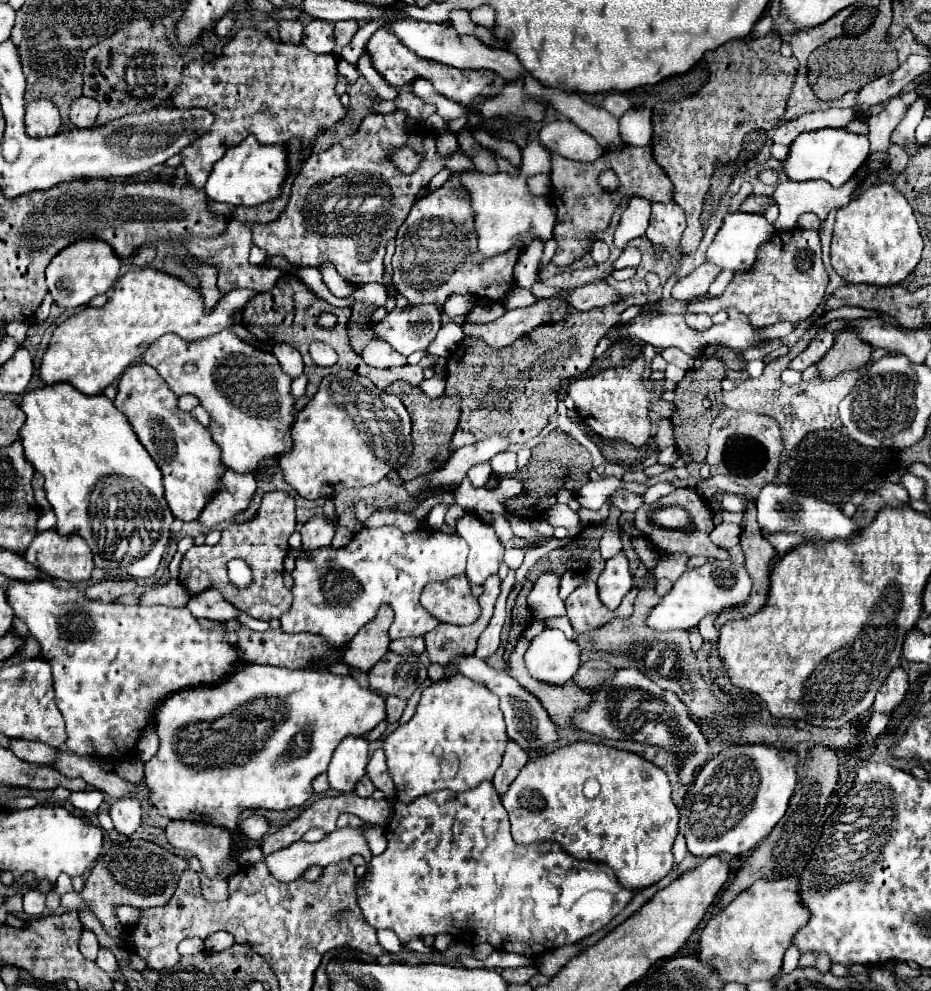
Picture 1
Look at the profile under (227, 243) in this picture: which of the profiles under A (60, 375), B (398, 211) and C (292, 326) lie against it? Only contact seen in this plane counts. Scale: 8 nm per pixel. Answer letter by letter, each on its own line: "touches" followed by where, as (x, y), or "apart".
A: touches (240, 288)
B: touches (280, 211)
C: touches (272, 287)

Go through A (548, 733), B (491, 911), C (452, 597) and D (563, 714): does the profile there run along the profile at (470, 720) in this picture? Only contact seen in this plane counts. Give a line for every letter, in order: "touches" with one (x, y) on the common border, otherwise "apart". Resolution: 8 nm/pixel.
A: touches (494, 694)
B: touches (446, 789)
C: apart
D: apart

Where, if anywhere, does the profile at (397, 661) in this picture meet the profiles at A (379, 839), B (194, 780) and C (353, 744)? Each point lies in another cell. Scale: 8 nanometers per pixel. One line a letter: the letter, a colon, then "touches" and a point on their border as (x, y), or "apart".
A: apart
B: touches (377, 692)
C: apart

